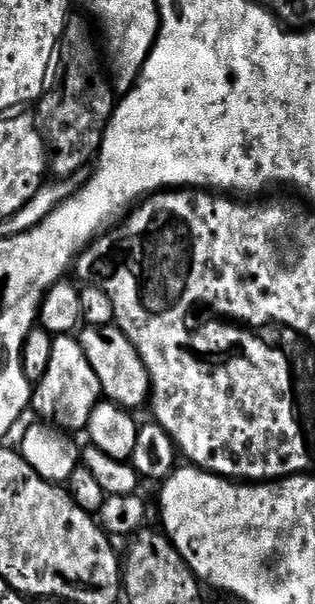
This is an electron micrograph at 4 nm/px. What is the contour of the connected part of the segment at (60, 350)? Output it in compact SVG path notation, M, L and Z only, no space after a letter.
M56 335L52 344L51 363L41 381L34 387L32 411L42 421L66 432L84 431L88 427L91 412L101 397L99 378L87 360L80 341L72 335Z

